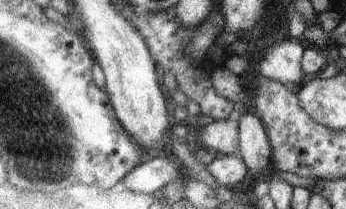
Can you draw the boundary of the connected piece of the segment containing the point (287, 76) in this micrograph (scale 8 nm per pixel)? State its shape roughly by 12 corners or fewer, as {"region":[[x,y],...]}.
{"region":[[303,37],[270,45],[258,60],[266,78],[299,89],[308,51]]}

